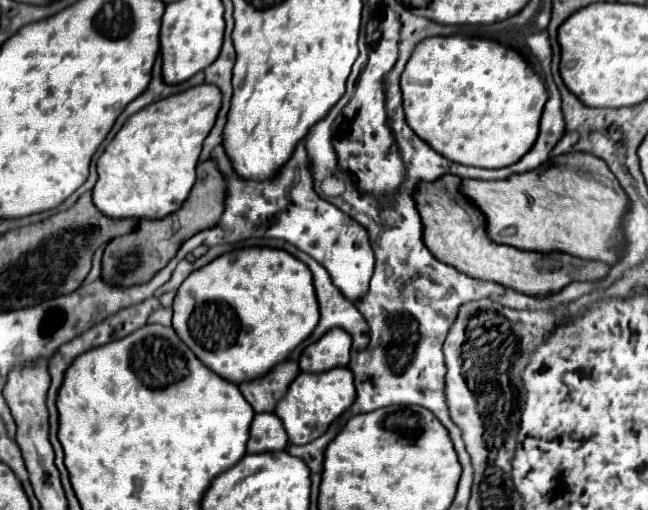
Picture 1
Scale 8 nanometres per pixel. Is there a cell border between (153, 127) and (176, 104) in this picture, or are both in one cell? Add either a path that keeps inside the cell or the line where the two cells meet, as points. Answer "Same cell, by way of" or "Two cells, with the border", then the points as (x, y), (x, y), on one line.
Same cell, by way of (155, 129)

